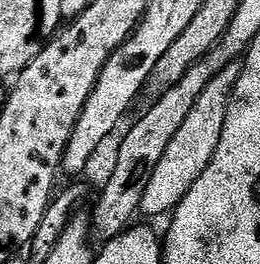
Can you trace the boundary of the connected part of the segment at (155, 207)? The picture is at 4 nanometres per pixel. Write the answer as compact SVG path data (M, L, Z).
M241 62L229 63L227 67L220 69L220 73L216 73L216 77L212 77L212 81L208 81L204 93L196 97L196 105L192 105L184 125L180 125L176 137L172 137L168 150L164 152L164 157L160 157L152 178L148 180L148 185L144 188L140 208L143 216L149 217L173 211L180 205L184 193L188 193L188 189L196 185L196 177L200 177L200 173L208 169L208 161L212 161L212 153L216 153L216 145L220 145L220 133L224 133L224 117L228 117L230 98L236 81L240 81L241 72Z

